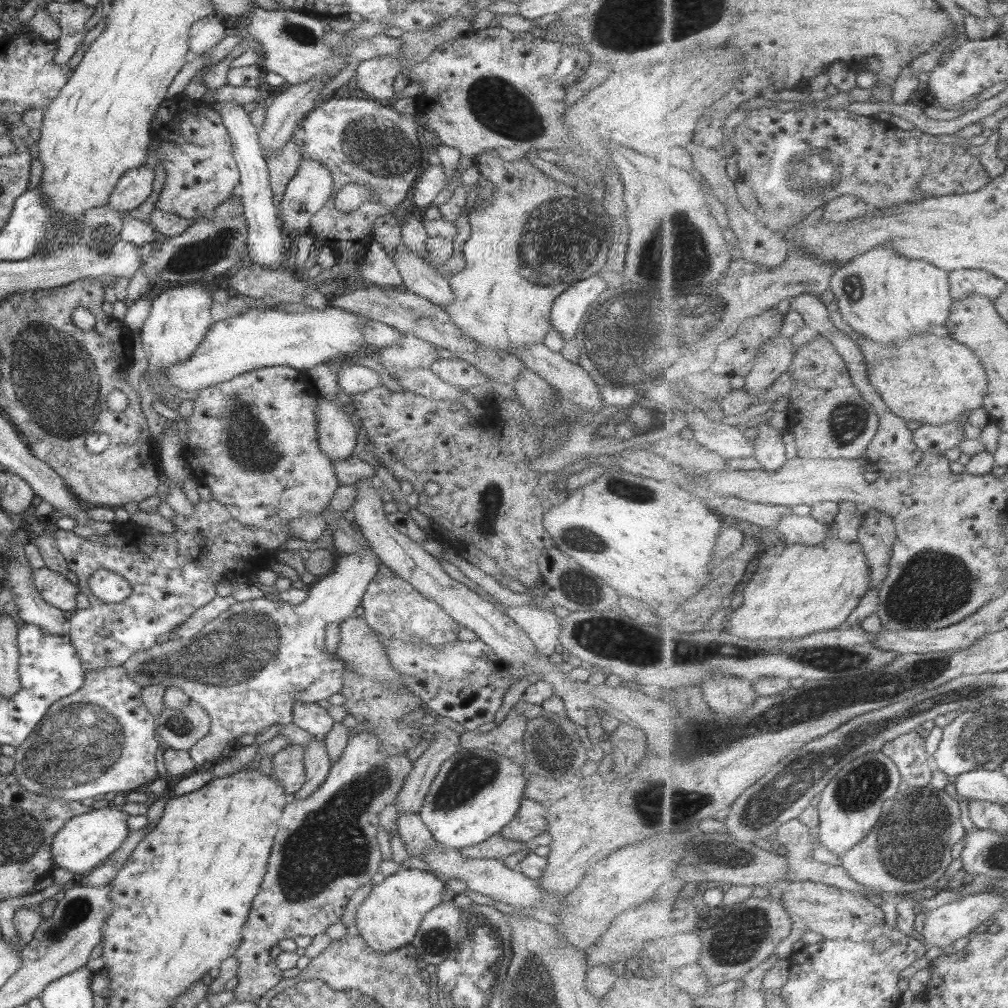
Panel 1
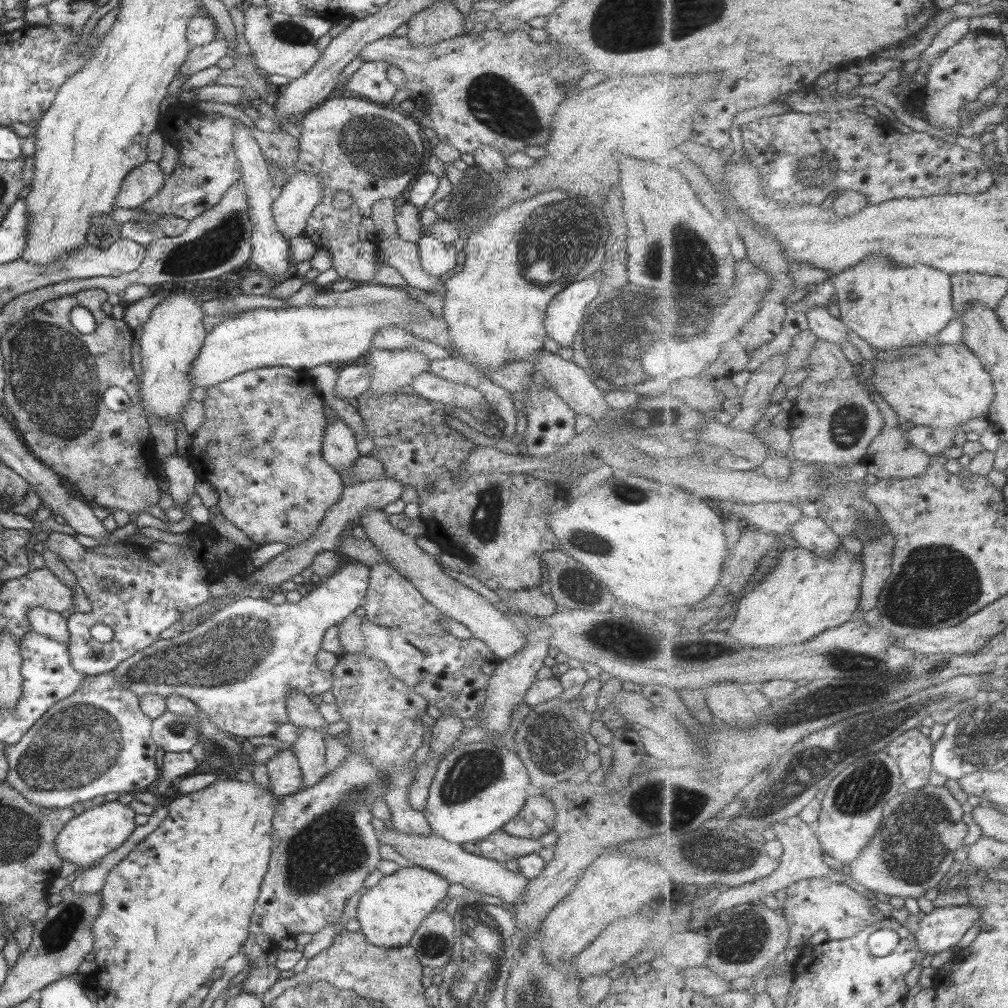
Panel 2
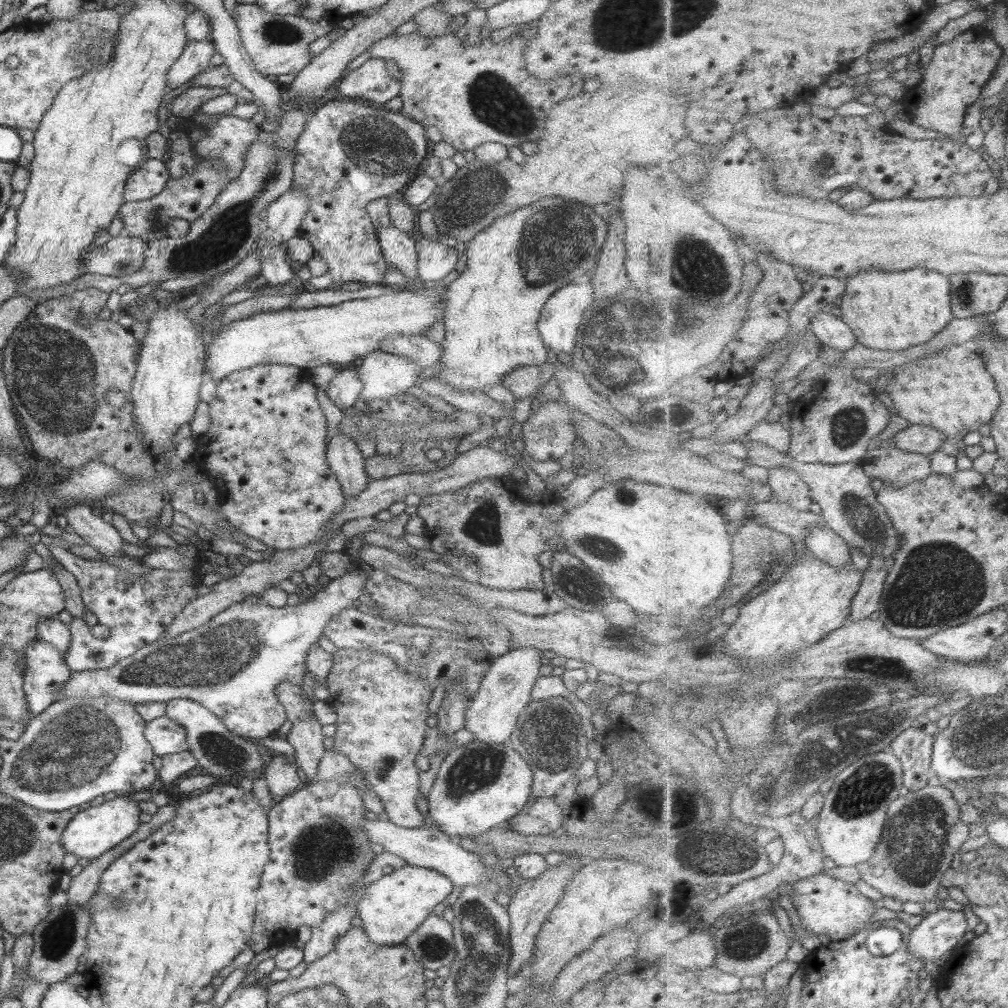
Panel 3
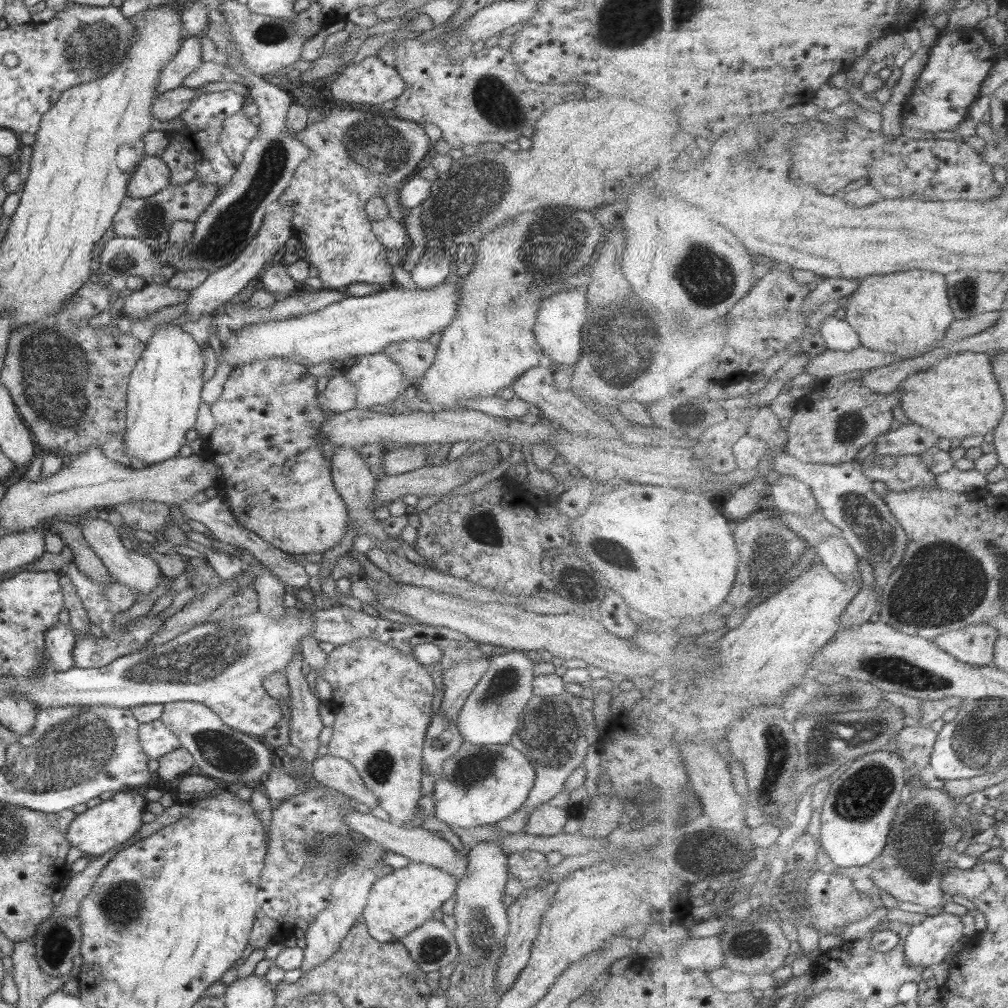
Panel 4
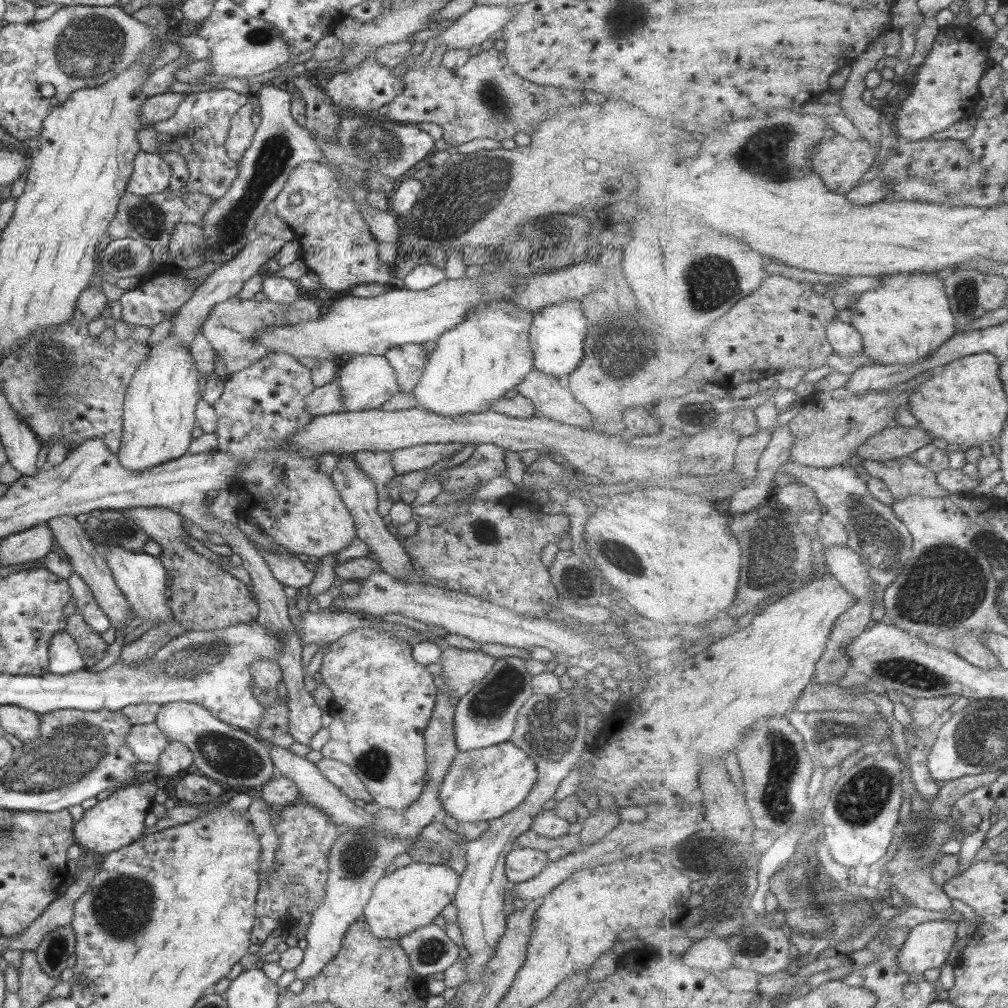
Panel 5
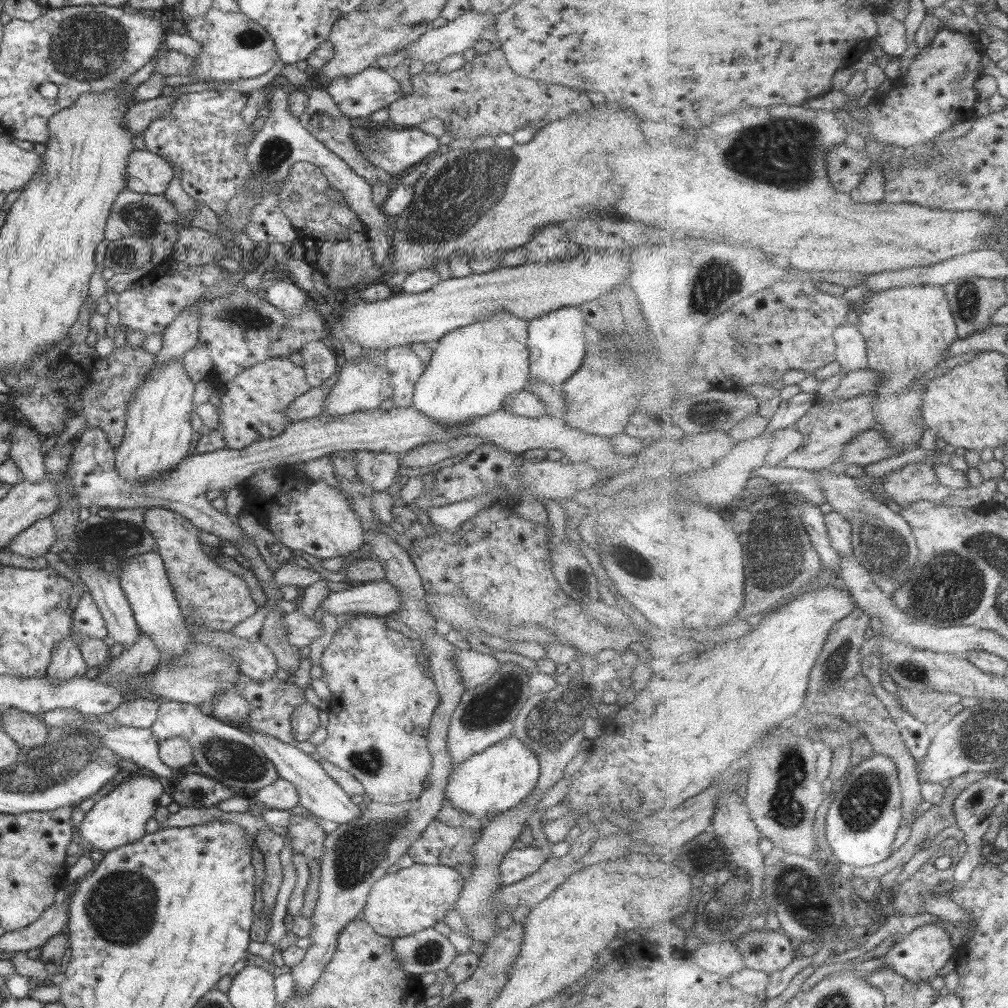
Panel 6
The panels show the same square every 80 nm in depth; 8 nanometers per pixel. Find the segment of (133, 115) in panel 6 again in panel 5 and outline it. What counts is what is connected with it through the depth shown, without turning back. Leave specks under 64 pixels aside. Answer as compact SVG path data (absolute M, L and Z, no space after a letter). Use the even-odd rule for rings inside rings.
M166 91L165 93L151 96L141 105L139 109L139 120L141 124L153 125L155 122L160 122L171 118L177 109L181 100L185 99L186 94L175 94L175 92Z

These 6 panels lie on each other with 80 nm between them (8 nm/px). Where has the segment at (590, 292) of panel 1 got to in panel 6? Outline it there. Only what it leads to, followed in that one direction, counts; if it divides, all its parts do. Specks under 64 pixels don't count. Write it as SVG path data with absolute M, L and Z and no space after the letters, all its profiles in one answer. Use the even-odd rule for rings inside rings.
M566 306L551 310L528 321L526 337L529 361L528 381L545 383L554 388L561 386L562 382L567 380L582 363L587 343L585 332L587 329L579 306Z

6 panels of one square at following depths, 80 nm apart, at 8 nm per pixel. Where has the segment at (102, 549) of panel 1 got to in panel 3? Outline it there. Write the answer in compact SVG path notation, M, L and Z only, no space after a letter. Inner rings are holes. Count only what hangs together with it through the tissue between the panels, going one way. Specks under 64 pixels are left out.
M53 537L48 550L51 557L75 578L84 608L92 612L98 624L107 627L110 632L106 639L96 639L89 633L90 628L84 619L69 622L70 641L63 660L73 673L109 668L143 645L156 641L162 631L171 625L175 615L179 615L187 603L197 598L196 586L191 583L192 565L173 571L149 570L145 578L133 578L127 572L119 572L119 568L105 560L78 558L67 547L69 544L64 540Z

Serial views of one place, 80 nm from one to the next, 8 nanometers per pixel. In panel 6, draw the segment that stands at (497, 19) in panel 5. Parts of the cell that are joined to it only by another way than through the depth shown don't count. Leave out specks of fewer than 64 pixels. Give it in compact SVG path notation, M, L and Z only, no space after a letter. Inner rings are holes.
M469 9L441 27L430 27L417 40L406 46L403 58L409 59L409 64L413 61L421 61L423 65L438 64L446 56L462 54L463 50L472 48L473 44L482 37L489 36L495 23L496 15L478 13Z

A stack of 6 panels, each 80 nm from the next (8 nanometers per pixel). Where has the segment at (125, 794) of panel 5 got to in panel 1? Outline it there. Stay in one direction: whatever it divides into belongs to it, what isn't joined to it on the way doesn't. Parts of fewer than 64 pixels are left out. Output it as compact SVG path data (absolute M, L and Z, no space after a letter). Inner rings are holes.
M96 805L85 814L78 814L69 818L53 837L51 854L54 868L63 868L79 877L103 862L105 858L121 846L129 834L126 821L129 815L120 807Z

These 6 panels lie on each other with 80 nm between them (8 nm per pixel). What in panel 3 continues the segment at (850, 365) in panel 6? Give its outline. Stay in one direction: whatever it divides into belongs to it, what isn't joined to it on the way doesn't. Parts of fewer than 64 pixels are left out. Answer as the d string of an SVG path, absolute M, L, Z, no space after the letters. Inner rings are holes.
M818 312L810 322L811 331L823 345L832 346L843 352L854 348L858 343L854 330L842 319L831 313Z

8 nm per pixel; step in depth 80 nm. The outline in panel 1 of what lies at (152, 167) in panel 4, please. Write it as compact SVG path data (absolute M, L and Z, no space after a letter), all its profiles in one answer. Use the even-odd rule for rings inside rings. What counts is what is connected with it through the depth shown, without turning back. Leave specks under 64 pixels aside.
M145 164L126 170L113 186L107 206L119 213L136 209L151 194L153 175L153 168Z

